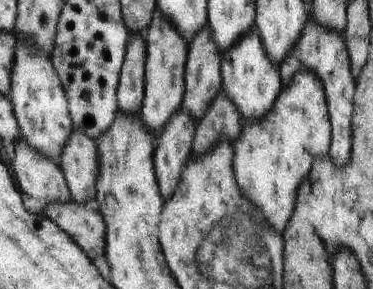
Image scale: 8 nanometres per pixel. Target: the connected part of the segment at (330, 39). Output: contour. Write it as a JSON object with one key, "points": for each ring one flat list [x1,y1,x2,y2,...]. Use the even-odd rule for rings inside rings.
{"points":[[310,16,310,23,306,23,306,31,302,31,302,39,298,39,298,47,286,55,279,67,282,80,282,89,294,79,298,71,310,71,314,73,325,89,325,98,328,100,329,118,332,120,332,145,329,149,331,160,338,166,338,163,346,163,350,159,350,143,352,143,352,107,356,105,356,80,350,67,349,51,343,38,343,33,338,33,334,29,326,29,320,23,316,23],[338,159,338,163,334,161]]}

